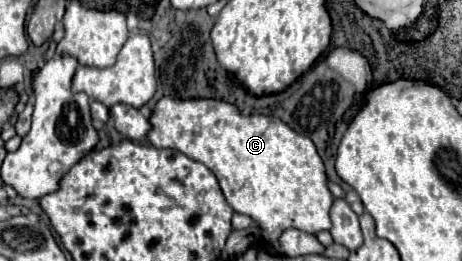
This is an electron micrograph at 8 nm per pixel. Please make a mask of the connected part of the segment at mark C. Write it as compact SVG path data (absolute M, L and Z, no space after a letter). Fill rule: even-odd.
M163 96L155 104L149 122L151 130L147 132L147 140L155 148L173 148L197 162L203 162L217 176L231 208L239 214L251 216L263 228L263 238L267 242L277 242L281 232L287 228L297 228L309 234L331 228L329 208L333 204L333 196L327 188L325 166L315 150L315 144L307 136L291 130L279 118L243 116L235 104L225 100L177 100Z

